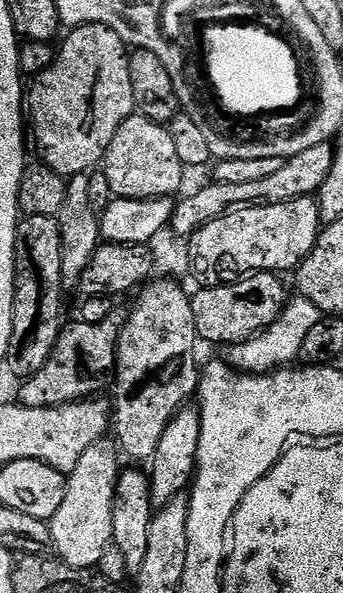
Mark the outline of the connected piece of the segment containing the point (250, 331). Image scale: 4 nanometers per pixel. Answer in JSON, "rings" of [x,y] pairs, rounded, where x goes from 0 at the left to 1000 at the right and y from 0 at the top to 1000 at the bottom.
{"rings":[[[746,459],[714,469],[694,469],[685,479],[650,476],[630,486],[580,484],[577,494],[563,494],[554,499],[560,536],[577,558],[580,575],[598,577],[603,573],[612,580],[650,580],[650,583],[706,580],[781,550],[793,550],[793,543],[805,543],[805,536],[831,523],[840,511],[840,497],[834,499],[834,486],[822,481],[822,472],[819,464],[793,459]]]}

